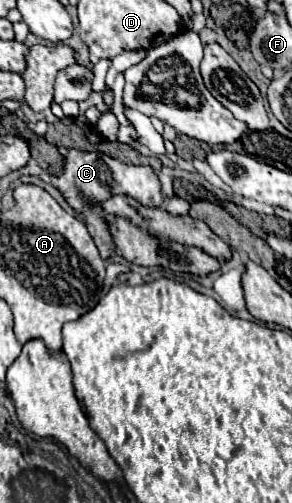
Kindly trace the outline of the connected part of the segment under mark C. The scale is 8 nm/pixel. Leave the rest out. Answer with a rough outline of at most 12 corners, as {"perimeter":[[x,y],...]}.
{"perimeter":[[68,150],[52,184],[108,260],[116,254],[100,202],[126,194],[162,206],[150,166]]}

